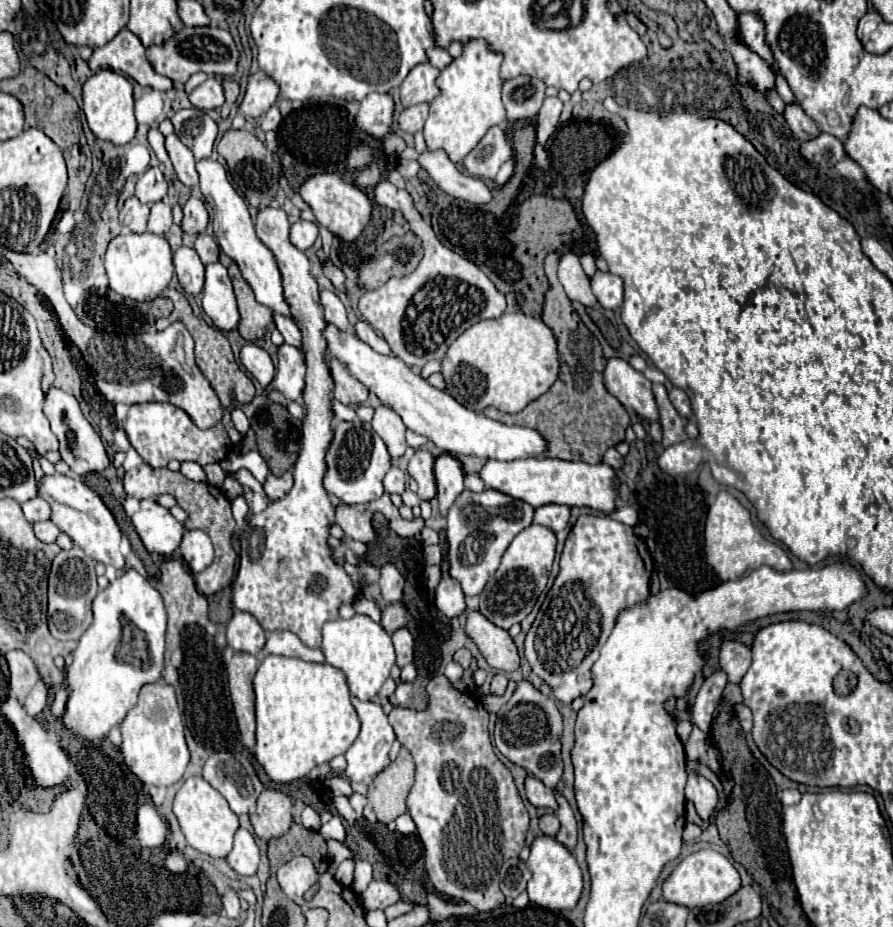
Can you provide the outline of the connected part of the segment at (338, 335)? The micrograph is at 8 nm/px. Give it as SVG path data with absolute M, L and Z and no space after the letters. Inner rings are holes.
M326 322L322 336L326 340L328 358L340 360L356 380L360 380L370 392L374 392L380 398L384 406L392 408L402 418L406 428L430 438L446 454L470 454L500 462L512 462L524 458L540 458L546 452L548 444L540 436L540 432L524 426L506 426L484 414L464 408L450 394L434 388L420 374L414 374L410 366L406 366L398 358L374 352L356 334L344 332L334 324Z

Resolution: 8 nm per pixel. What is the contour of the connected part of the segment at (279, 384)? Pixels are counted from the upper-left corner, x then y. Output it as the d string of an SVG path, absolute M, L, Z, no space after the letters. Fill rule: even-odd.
M290 344L278 348L278 374L272 382L273 390L280 390L286 400L302 402L304 390L304 376L306 376L306 362L300 350Z

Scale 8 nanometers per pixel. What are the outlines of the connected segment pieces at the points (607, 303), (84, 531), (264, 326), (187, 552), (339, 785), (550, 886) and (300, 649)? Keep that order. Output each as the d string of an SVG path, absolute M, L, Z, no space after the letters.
M596 272L592 278L592 292L604 310L616 310L622 306L622 278L610 272Z
M54 474L44 476L40 482L40 496L50 504L52 508L52 522L66 532L76 546L80 546L90 558L102 564L110 564L118 570L124 568L124 556L120 554L120 540L122 532L112 516L112 512L106 508L106 504L100 500L100 496L90 490L82 480L74 480L70 476Z
M230 264L230 278L234 284L234 294L236 294L236 302L238 302L238 312L240 312L240 322L238 322L238 332L240 336L247 342L260 340L264 338L264 334L270 330L270 322L272 320L272 310L268 310L266 306L258 304L252 288L248 286L248 282L242 278L240 268L236 264Z
M190 530L184 534L180 544L180 554L194 574L206 570L214 562L212 542L208 534L204 534L202 530Z
M338 774L338 778L328 780L326 784L328 784L328 788L334 792L334 796L346 796L346 798L350 798L350 794L352 794L352 788L350 788L348 778L342 776L342 774Z
M536 836L530 844L530 858L526 860L526 866L532 872L532 878L528 880L530 902L548 910L570 910L576 906L582 892L582 872L576 858L564 844L554 836Z
M276 630L266 634L266 644L262 648L264 654L280 654L280 656L296 656L308 662L324 662L324 654L318 648L308 648L296 638L296 634L288 630Z

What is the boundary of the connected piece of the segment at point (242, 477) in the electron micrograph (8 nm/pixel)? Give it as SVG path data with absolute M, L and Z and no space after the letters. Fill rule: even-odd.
M246 468L238 470L234 476L236 476L236 480L238 480L242 486L246 486L246 488L250 488L252 492L260 494L260 496L266 500L266 504L270 504L270 502L272 502L272 500L270 500L270 498L264 494L264 488L262 488L262 484L260 484L260 482L258 482L258 480L256 480L256 478L254 478L254 476L252 476L252 474L246 470Z

